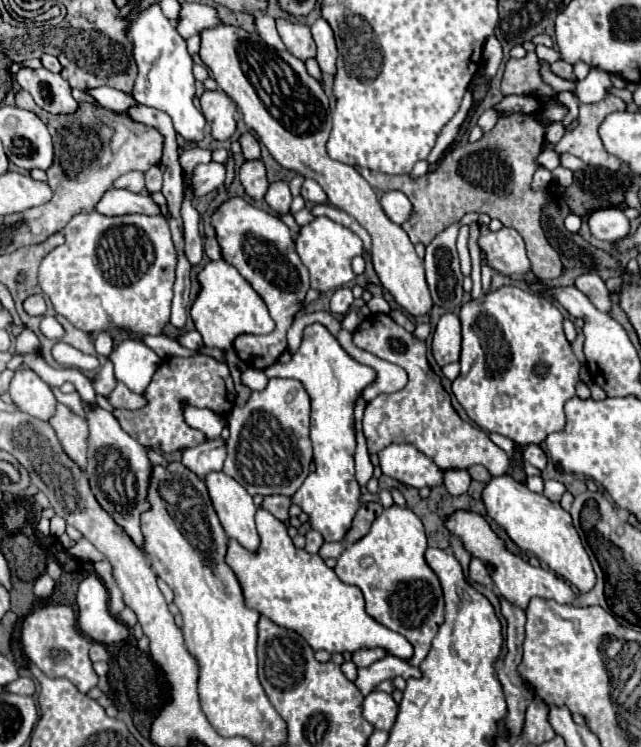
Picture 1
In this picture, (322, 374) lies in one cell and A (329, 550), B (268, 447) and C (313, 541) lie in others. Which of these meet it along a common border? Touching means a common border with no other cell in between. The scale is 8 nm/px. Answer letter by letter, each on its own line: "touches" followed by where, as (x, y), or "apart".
A: touches (334, 541)
B: touches (309, 409)
C: touches (320, 533)

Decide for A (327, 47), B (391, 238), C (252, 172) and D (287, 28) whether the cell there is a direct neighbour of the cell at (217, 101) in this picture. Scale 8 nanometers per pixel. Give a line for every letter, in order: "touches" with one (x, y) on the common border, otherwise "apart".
A: apart
B: touches (231, 99)
C: apart
D: apart

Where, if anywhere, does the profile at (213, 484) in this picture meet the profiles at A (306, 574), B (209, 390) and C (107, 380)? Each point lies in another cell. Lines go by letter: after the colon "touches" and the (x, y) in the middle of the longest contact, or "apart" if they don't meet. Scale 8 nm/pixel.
A: touches (258, 535)
B: apart
C: apart

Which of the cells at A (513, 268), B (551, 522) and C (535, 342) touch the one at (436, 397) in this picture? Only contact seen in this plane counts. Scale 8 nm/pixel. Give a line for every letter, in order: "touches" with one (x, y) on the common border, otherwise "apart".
A: apart
B: touches (500, 474)
C: touches (481, 428)

